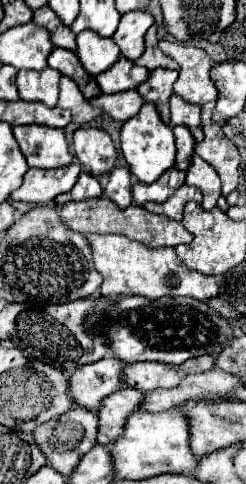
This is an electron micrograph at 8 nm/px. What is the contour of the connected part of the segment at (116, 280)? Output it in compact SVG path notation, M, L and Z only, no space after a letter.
M94 233L94 235L88 235L86 239L92 249L94 267L104 279L104 283L100 285L100 295L104 297L110 297L116 293L136 293L148 299L160 299L164 295L168 297L190 295L198 301L208 301L218 293L216 279L186 269L178 259L174 247L146 247L142 243L130 241L124 235Z

